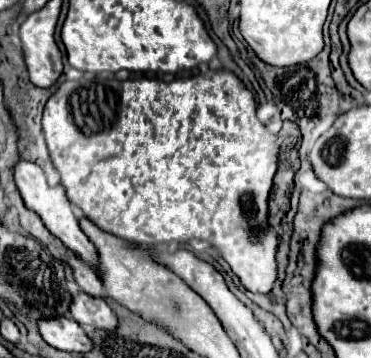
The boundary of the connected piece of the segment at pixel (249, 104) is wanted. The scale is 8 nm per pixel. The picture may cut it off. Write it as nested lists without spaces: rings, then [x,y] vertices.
[[[219,70],[209,74],[199,74],[193,78],[177,78],[173,82],[161,82],[161,80],[149,80],[149,78],[137,78],[137,80],[103,80],[97,74],[85,74],[79,80],[67,80],[63,82],[57,92],[49,98],[45,110],[43,110],[43,136],[47,142],[47,150],[51,156],[53,166],[57,168],[61,176],[61,184],[65,188],[65,194],[69,202],[101,230],[115,234],[123,240],[135,242],[135,244],[147,244],[147,246],[157,246],[157,244],[169,244],[169,242],[179,242],[187,244],[191,238],[205,240],[211,246],[215,246],[225,262],[231,266],[233,274],[241,280],[245,290],[255,292],[255,294],[271,294],[273,284],[277,280],[277,246],[281,242],[279,234],[271,230],[269,224],[269,192],[273,186],[273,176],[277,172],[277,154],[279,154],[279,140],[275,134],[271,134],[255,114],[255,98],[253,94],[245,88],[245,84],[229,70]]]

